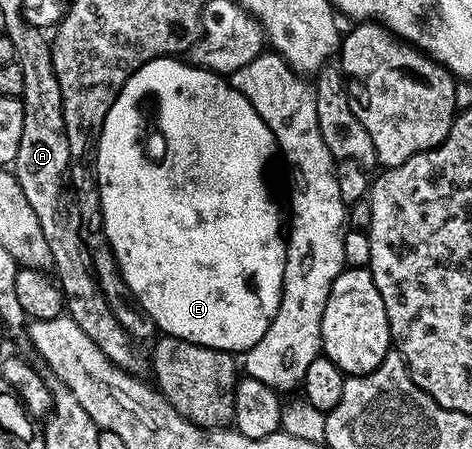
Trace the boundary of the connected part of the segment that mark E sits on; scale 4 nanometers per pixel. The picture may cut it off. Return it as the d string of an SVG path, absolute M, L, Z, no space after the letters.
M162 56L153 64L146 64L141 72L129 80L125 88L120 90L118 103L112 106L108 118L102 127L102 137L98 139L96 160L98 156L98 204L102 208L102 227L106 241L114 251L116 262L122 271L124 282L128 282L130 293L138 301L139 308L152 318L155 329L159 333L175 336L200 346L215 348L231 354L245 354L250 347L264 334L268 334L270 321L278 313L280 299L280 281L284 278L286 267L287 237L278 237L278 225L283 225L284 212L278 209L273 200L274 192L265 180L266 168L262 165L262 147L271 143L269 128L265 127L260 114L254 112L254 107L246 103L243 96L238 95L238 89L224 86L221 79L207 68L197 69L185 59L172 56Z

